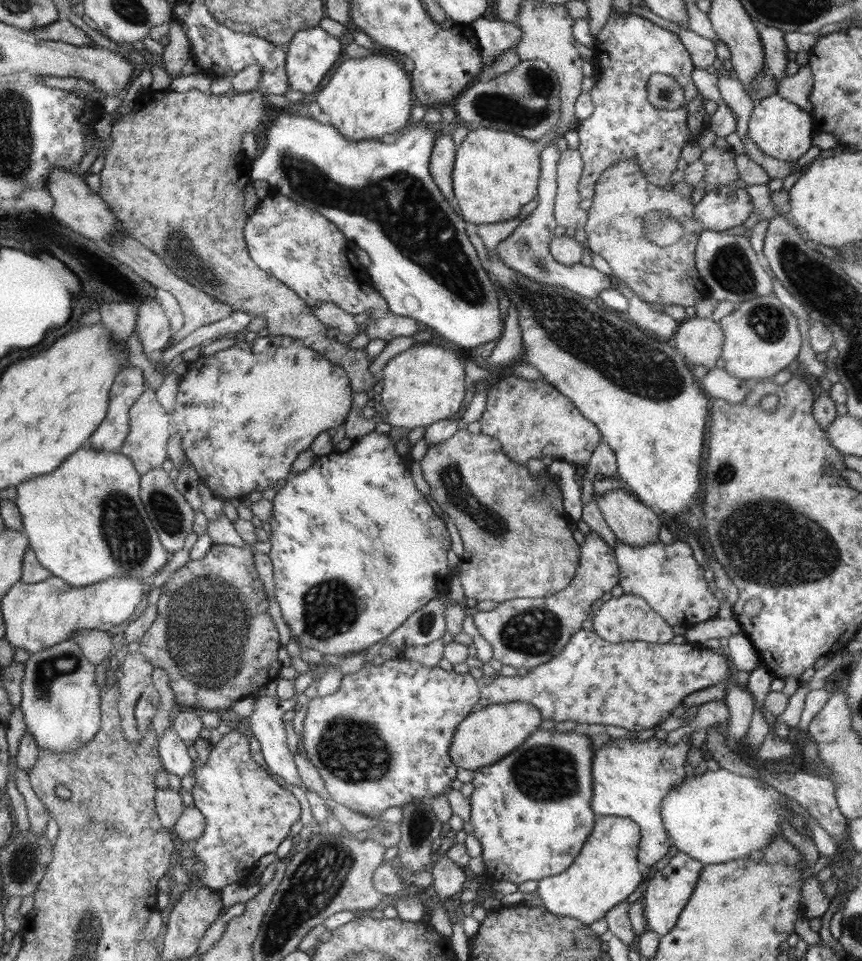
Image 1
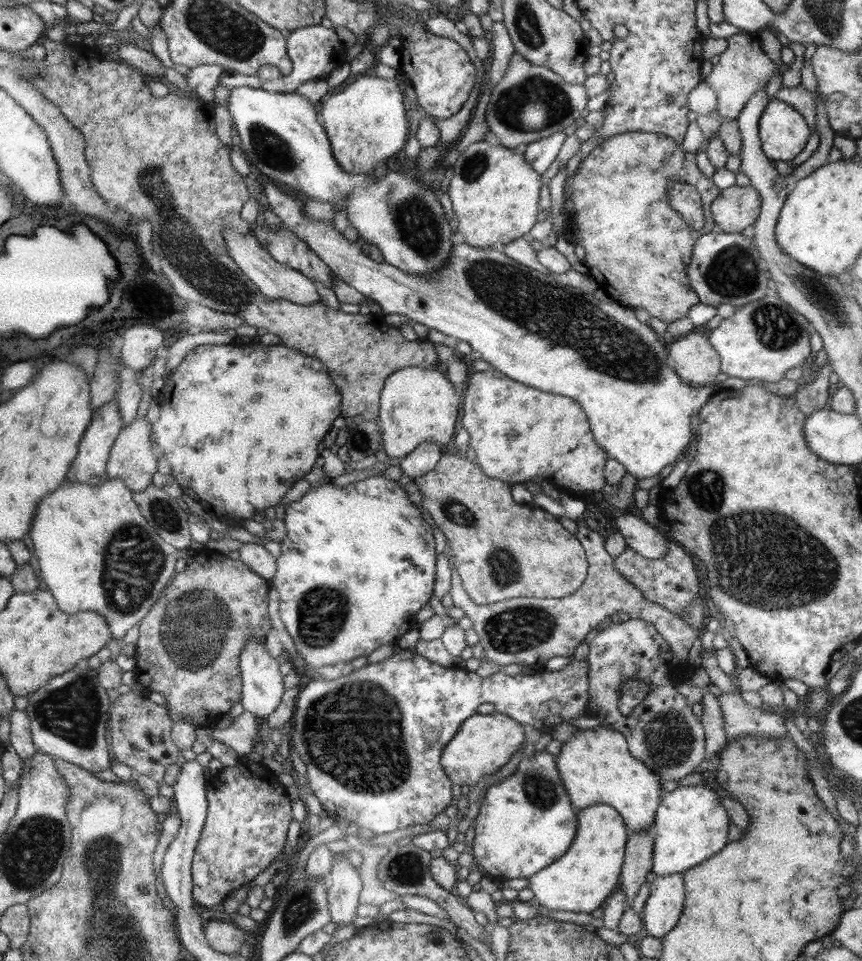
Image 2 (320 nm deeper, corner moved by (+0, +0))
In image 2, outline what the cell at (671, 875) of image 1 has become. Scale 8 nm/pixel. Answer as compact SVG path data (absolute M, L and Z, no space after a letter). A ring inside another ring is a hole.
M683 873L657 876L650 883L643 916L644 933L662 938L677 925L685 901Z

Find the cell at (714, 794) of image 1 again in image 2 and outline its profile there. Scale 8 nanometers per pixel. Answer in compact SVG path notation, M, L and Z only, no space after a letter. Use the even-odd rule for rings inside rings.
M699 784L677 787L661 796L655 822L649 829L653 840L653 872L668 876L700 864L722 850L730 842L728 828L732 821L719 801L720 796L712 788Z

